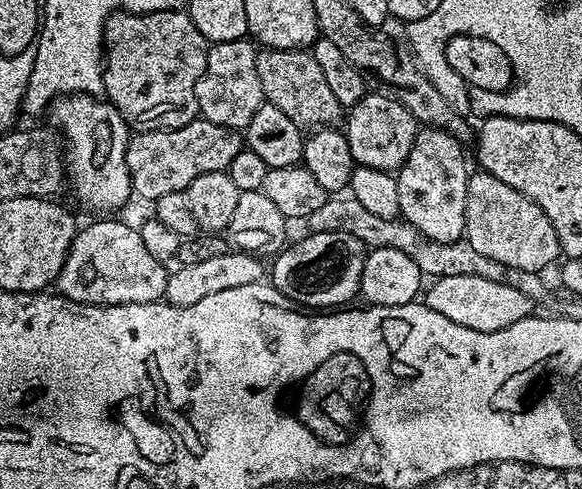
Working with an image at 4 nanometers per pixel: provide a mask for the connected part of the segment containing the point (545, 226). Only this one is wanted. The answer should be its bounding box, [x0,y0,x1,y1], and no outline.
[465,171,561,273]

